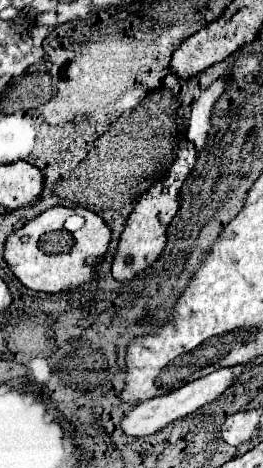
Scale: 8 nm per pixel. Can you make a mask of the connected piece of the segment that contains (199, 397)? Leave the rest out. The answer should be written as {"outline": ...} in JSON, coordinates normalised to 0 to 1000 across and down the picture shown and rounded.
{"outline":[[[916,780],[909,784],[871,784],[871,788],[833,788],[825,797],[802,797],[795,806],[764,806],[764,810],[749,810],[734,818],[703,818],[688,831],[665,831],[643,844],[582,848],[582,853],[551,857],[551,861],[529,861],[529,865],[506,870],[506,878],[490,878],[460,895],[452,912],[460,912],[460,921],[483,934],[559,934],[559,929],[582,929],[605,917],[620,917],[627,908],[643,908],[643,904],[658,904],[658,900],[673,900],[673,895],[688,895],[688,891],[749,878],[757,870],[817,857],[825,848],[840,848],[848,835],[871,831],[871,823],[894,818],[894,810],[916,801],[916,793],[924,793]]]}

